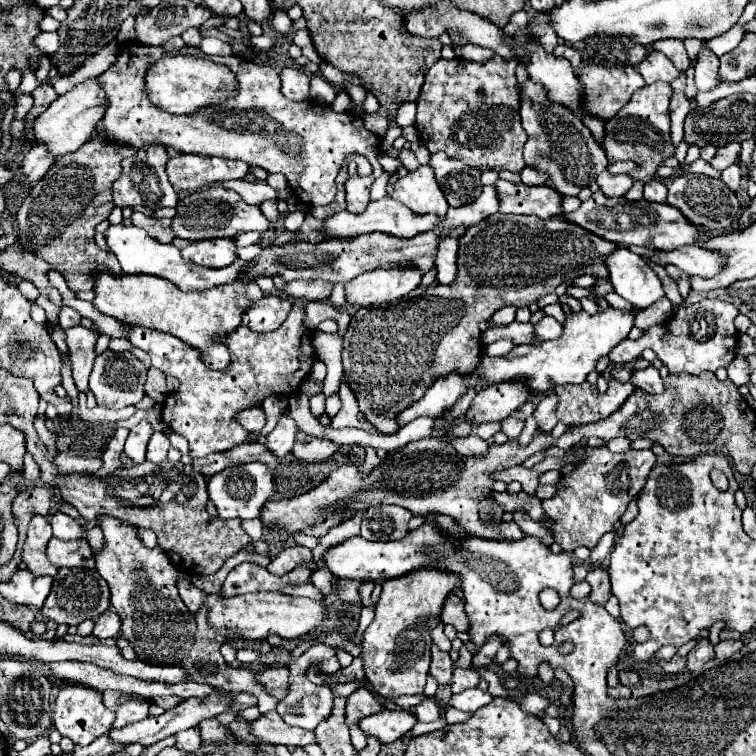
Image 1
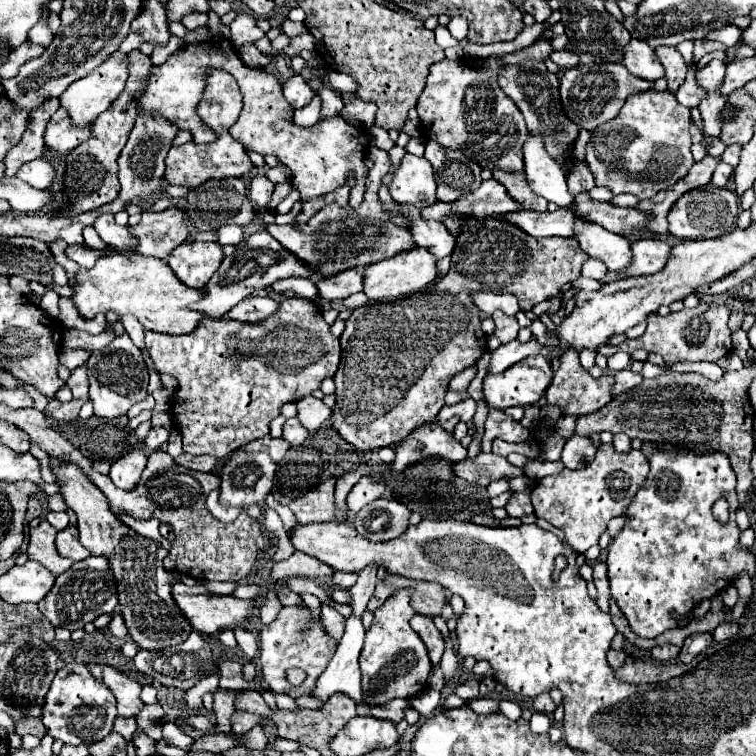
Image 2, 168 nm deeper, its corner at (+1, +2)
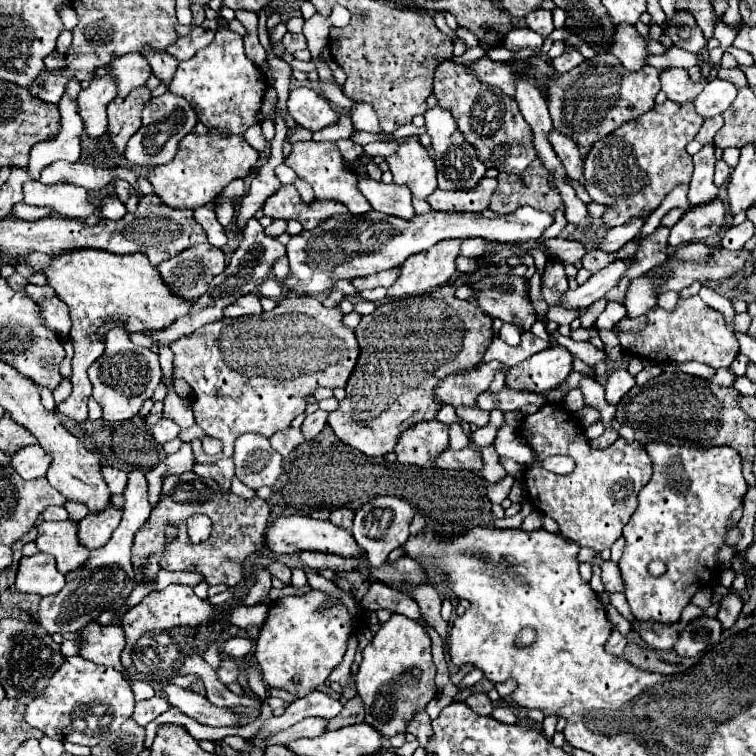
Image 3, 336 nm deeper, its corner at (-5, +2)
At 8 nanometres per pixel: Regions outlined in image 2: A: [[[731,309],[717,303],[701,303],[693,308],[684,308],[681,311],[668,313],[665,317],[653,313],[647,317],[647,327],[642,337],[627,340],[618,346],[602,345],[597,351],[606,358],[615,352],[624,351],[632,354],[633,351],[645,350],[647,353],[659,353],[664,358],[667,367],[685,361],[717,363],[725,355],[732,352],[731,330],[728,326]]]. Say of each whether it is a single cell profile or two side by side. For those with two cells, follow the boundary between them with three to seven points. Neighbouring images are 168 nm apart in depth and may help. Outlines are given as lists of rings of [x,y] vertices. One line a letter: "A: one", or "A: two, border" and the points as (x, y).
A: one

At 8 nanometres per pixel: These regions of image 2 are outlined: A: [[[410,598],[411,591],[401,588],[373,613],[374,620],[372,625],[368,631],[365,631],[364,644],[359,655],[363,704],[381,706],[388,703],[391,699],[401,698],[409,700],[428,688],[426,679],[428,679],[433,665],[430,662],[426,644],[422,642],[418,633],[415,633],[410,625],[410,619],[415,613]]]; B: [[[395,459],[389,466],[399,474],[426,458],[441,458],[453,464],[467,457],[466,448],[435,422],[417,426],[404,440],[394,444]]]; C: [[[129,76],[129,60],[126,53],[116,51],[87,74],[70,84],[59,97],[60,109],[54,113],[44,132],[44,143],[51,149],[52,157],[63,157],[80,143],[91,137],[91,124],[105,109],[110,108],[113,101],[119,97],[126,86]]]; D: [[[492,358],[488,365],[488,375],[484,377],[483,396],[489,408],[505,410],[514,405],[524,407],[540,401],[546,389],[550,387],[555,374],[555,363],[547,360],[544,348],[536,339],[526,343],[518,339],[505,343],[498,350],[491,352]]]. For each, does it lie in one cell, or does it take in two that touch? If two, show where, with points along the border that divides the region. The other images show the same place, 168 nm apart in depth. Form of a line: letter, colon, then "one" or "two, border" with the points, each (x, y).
A: one
B: one
C: two, border (60, 108), (62, 107), (66, 110), (70, 121), (76, 127), (90, 124)
D: two, border (544, 353), (527, 356), (500, 372), (489, 374)

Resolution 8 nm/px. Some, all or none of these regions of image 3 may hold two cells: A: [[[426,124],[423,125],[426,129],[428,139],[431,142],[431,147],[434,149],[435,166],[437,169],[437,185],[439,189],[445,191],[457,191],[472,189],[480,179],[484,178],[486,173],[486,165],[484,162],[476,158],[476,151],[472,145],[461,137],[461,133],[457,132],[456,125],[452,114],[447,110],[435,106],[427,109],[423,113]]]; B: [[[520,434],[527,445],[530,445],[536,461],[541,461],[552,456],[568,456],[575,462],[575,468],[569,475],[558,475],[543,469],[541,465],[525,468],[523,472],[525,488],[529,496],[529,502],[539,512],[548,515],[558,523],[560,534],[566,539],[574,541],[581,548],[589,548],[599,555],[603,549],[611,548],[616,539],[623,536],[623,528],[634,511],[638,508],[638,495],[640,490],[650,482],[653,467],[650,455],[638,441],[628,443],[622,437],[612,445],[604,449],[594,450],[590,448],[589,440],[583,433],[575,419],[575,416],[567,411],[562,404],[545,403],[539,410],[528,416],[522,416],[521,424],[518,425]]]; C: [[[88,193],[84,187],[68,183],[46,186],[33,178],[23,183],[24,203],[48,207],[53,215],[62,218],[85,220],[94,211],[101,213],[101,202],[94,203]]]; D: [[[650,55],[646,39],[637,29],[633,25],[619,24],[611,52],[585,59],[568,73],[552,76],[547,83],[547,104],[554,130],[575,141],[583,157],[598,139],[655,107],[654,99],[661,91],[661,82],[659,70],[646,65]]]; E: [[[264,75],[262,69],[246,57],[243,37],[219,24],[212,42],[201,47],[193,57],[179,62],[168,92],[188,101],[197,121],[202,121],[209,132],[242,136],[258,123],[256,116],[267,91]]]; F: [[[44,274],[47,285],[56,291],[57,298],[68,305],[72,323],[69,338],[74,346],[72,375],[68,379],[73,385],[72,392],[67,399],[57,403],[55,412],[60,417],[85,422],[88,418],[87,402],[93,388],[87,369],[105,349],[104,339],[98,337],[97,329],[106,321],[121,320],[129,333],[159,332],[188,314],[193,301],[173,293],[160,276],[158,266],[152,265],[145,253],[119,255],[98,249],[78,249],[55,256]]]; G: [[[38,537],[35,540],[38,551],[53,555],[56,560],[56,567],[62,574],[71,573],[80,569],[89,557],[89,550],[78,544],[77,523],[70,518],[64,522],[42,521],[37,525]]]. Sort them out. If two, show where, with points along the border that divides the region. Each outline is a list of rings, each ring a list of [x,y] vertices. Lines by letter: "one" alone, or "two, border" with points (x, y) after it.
A: one
B: one
C: one
D: two, border (610, 52), (629, 70), (635, 71), (642, 68), (645, 64)
E: one
F: one
G: one

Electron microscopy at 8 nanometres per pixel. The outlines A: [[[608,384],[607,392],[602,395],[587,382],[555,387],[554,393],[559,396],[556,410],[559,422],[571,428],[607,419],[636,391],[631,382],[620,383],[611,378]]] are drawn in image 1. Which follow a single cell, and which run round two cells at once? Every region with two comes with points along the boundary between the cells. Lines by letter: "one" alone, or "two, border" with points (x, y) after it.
A: one

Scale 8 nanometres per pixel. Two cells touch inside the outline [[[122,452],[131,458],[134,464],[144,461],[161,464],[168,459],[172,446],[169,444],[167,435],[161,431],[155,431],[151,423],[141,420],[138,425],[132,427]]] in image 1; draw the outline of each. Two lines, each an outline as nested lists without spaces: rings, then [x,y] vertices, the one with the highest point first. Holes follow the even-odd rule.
[[[141,420],[138,425],[132,427],[122,452],[131,458],[134,464],[141,464],[146,461],[146,447],[149,439],[156,433],[151,423]]]
[[[156,431],[149,439],[146,447],[146,460],[151,463],[161,464],[168,459],[168,454],[172,446],[169,444],[167,435],[161,431]]]

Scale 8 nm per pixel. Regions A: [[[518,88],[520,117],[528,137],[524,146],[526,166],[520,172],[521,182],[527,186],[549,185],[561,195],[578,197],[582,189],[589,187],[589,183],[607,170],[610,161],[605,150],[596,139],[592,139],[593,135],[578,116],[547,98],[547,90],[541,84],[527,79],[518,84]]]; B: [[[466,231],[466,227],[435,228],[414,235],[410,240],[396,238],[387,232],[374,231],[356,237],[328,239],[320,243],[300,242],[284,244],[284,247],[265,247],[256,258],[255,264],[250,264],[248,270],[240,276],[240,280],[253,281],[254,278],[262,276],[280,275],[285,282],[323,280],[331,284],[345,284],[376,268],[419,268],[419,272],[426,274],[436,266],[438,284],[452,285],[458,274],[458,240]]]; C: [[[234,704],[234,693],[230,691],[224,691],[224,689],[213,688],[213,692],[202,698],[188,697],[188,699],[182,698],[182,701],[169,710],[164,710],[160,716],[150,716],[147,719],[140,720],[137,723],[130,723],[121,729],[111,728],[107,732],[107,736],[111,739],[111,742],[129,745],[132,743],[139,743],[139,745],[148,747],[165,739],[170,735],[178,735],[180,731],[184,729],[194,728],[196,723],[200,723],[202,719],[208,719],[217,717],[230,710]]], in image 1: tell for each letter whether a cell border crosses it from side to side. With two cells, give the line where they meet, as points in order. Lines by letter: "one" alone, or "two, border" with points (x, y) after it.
A: two, border (525, 166), (532, 166), (537, 170), (543, 171), (547, 175), (549, 184)
B: two, border (457, 240), (448, 236), (438, 242), (434, 258), (435, 265)
C: one

